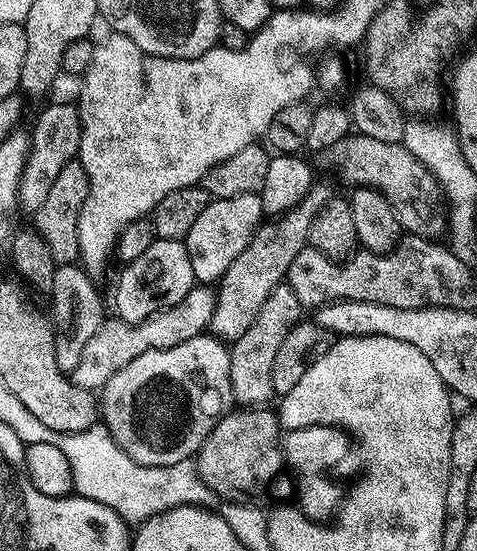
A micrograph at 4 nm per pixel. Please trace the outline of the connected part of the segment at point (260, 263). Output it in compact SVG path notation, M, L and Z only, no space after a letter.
M312 182L309 193L305 193L297 206L260 223L249 245L245 245L241 257L229 265L217 284L217 309L211 318L210 334L217 339L234 341L244 335L245 329L249 329L253 321L257 321L257 313L261 313L265 297L269 297L269 293L273 293L273 289L286 280L289 265L293 265L293 257L309 246L309 225L313 225L313 217L325 209L332 197L333 191L329 184Z

